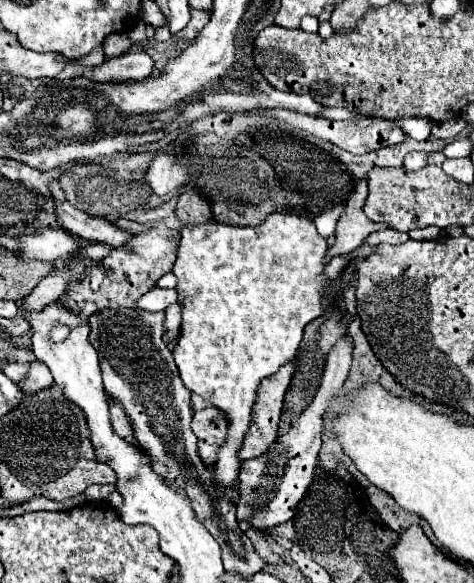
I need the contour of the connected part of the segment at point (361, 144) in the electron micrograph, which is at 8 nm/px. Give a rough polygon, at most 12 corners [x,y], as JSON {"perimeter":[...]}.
{"perimeter":[[281,110],[265,118],[327,140],[351,154],[409,138],[395,122],[371,116],[333,120]]}

